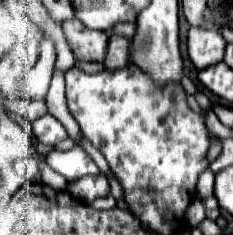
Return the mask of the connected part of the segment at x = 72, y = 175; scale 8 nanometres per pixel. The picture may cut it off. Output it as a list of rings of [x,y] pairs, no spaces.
[[[74,147],[72,151],[60,153],[60,151],[50,151],[48,157],[48,167],[52,167],[56,173],[64,175],[66,181],[76,181],[86,175],[96,175],[98,167],[90,159],[90,155],[82,147]]]

